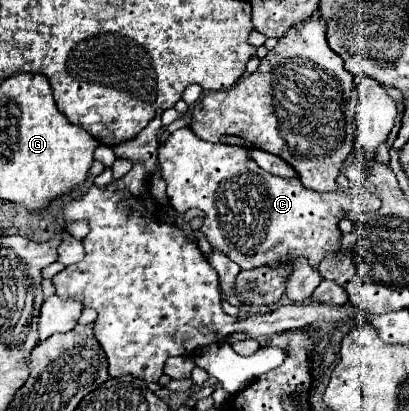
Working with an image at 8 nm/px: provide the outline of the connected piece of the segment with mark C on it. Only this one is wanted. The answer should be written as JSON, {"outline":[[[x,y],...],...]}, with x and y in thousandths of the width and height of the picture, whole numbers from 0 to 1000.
{"outline":[[[438,311],[413,331],[413,341],[389,360],[389,404],[394,428],[408,443],[408,482],[418,501],[438,521],[452,521],[462,506],[496,511],[501,535],[487,564],[501,569],[521,608],[560,623],[589,647],[589,657],[672,647],[687,642],[687,633],[711,637],[726,628],[746,628],[765,652],[775,652],[800,618],[824,618],[829,608],[834,560],[824,545],[858,511],[858,477],[844,467],[746,462],[726,433],[682,433],[633,409],[609,389],[604,360],[501,345],[482,336],[467,311]]]}

